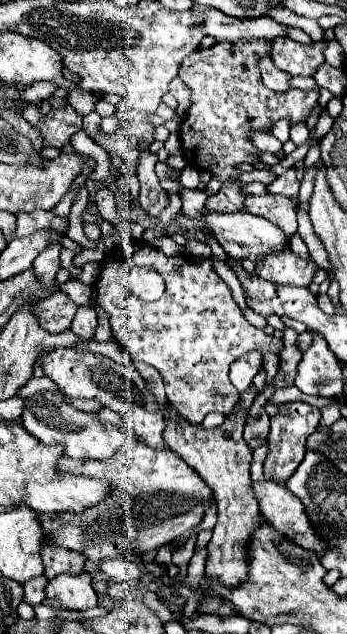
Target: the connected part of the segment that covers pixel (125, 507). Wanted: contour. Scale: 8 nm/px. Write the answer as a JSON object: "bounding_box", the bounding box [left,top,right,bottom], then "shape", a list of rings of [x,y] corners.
{"bounding_box":[40,439,212,561],"shape":[[[138,439],[120,447],[116,457],[104,461],[78,461],[64,457],[60,459],[58,469],[72,471],[76,475],[102,477],[112,483],[112,495],[108,501],[80,515],[40,515],[44,535],[48,535],[52,543],[84,553],[86,559],[92,561],[120,557],[128,547],[136,547],[140,551],[160,549],[184,531],[194,529],[204,519],[204,511],[212,505],[212,487],[208,487],[204,479],[184,463],[184,459],[170,449],[152,449]]]}

